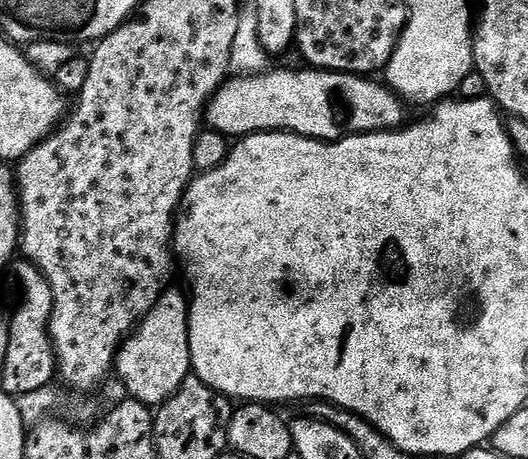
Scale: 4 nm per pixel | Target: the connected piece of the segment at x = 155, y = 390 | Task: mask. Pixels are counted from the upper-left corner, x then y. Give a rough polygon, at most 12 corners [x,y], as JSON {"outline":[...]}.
{"outline":[[169,291],[120,345],[129,397],[165,404],[192,372],[188,304]]}

